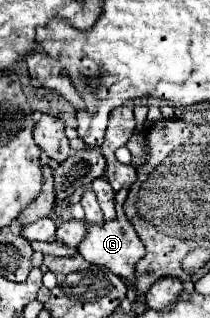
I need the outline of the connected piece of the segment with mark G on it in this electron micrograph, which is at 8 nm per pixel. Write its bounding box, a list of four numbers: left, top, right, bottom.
[77,206,143,282]

